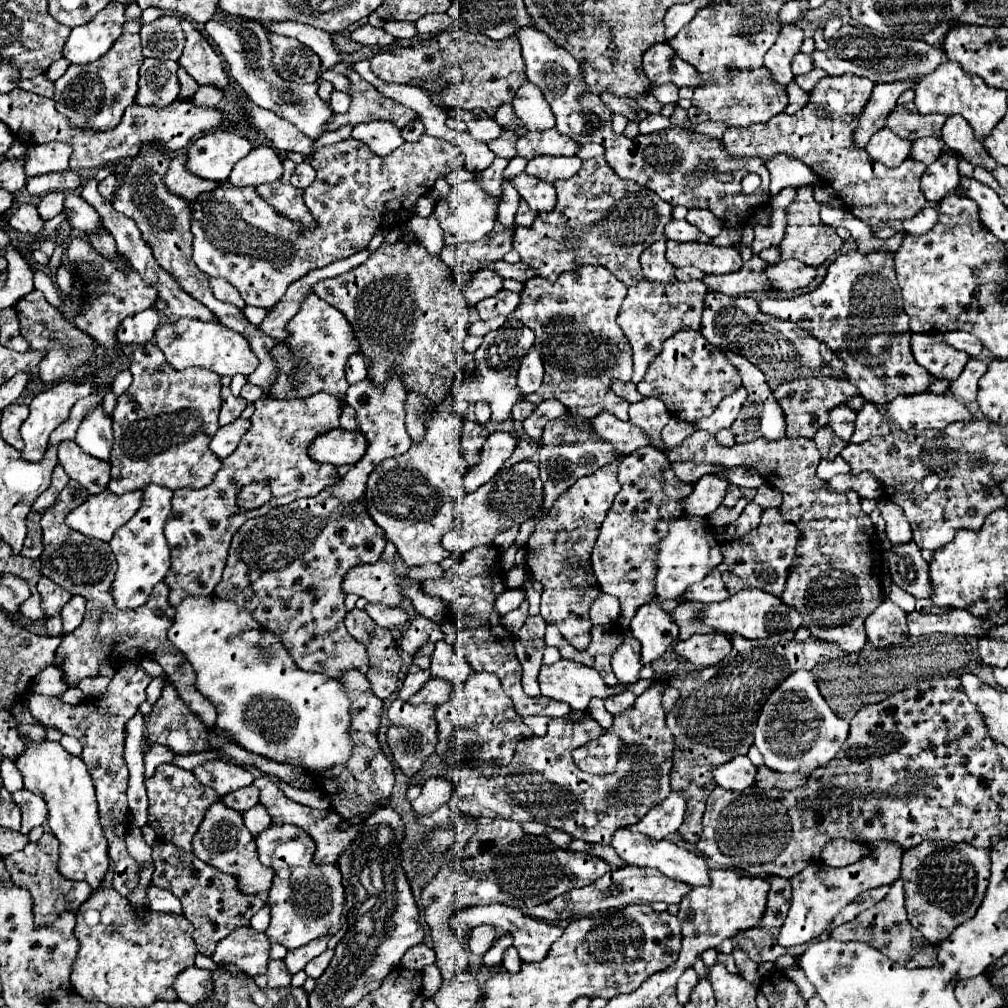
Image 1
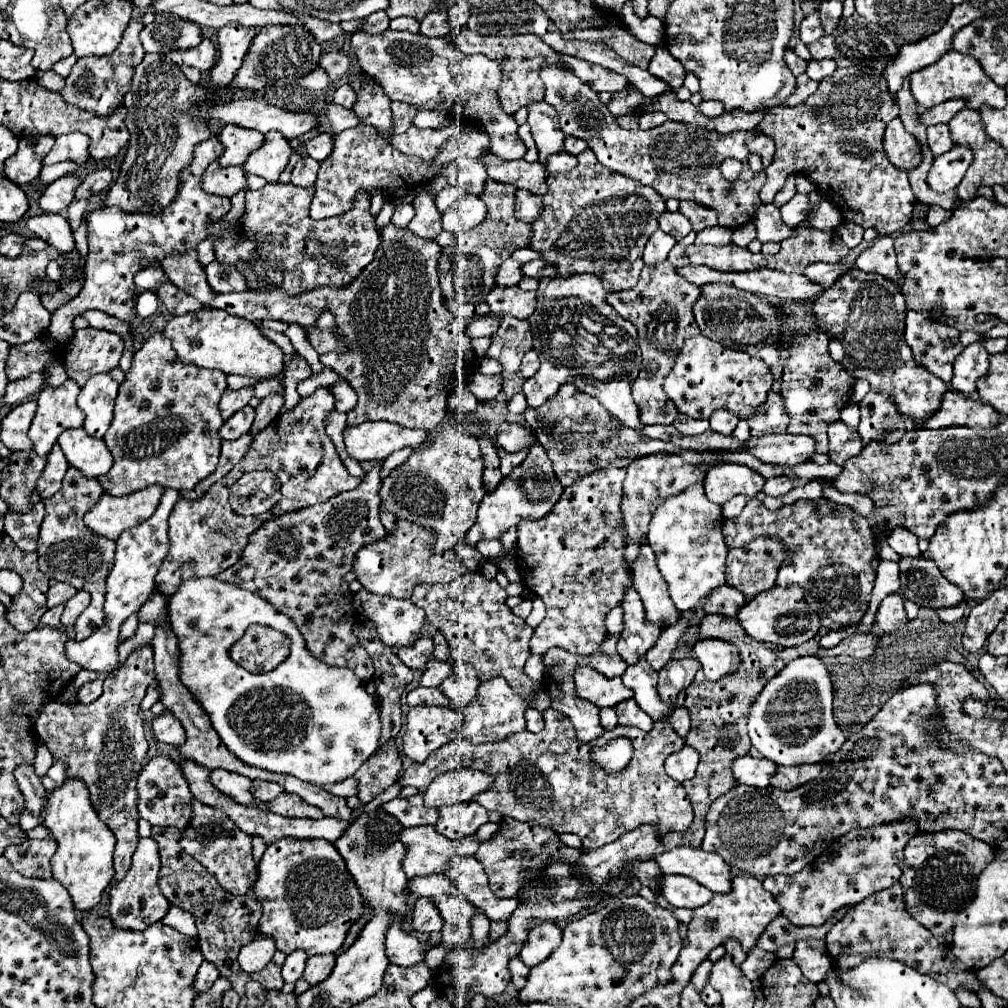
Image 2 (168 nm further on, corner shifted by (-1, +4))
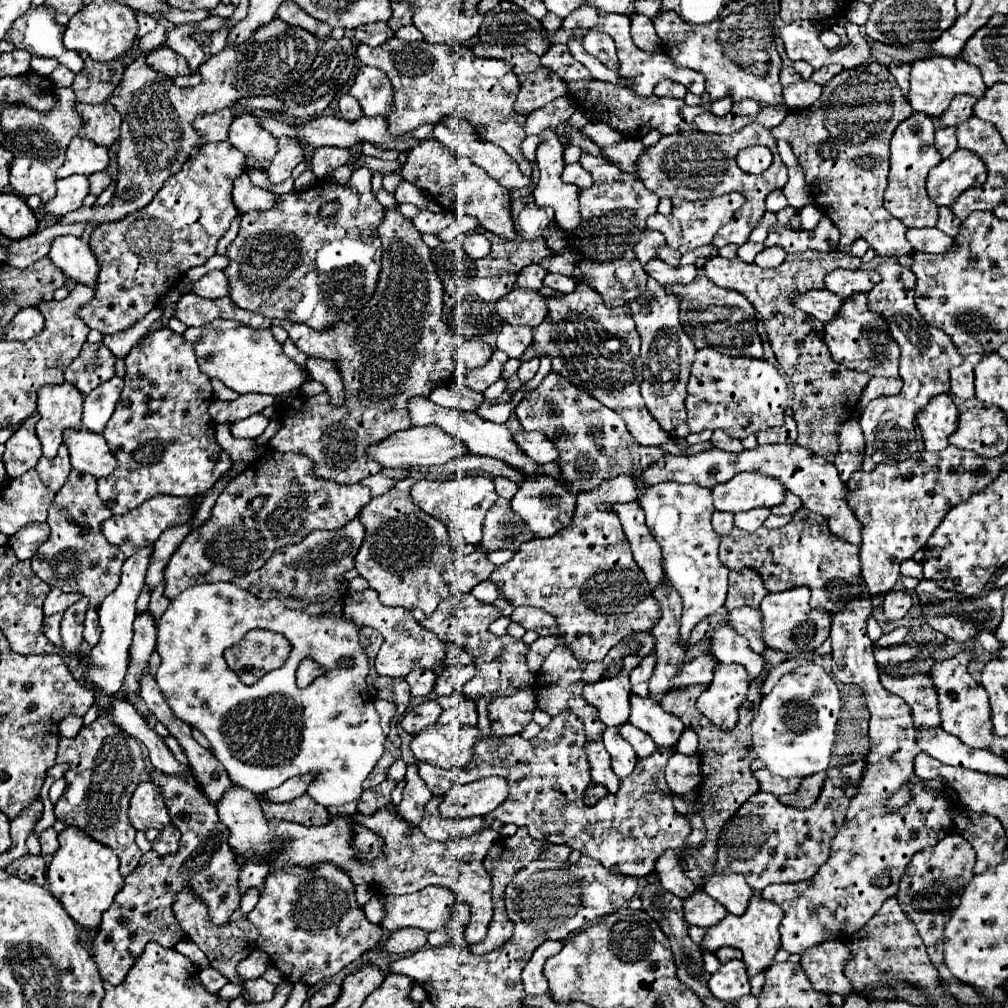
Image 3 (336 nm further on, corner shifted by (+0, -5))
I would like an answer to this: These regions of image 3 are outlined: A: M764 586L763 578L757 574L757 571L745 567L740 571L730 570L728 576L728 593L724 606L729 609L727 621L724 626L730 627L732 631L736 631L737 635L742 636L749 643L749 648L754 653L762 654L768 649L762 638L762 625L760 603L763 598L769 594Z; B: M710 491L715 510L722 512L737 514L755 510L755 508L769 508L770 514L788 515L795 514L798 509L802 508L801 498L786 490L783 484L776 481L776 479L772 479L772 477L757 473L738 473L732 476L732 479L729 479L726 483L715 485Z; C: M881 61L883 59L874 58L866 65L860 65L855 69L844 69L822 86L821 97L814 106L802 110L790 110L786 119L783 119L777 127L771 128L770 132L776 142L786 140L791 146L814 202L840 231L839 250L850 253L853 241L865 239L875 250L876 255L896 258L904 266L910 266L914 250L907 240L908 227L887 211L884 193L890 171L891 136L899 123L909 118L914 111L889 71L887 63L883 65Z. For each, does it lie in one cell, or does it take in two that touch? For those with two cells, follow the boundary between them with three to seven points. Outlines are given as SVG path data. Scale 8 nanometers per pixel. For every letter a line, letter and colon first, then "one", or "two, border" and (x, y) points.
A: two, border (758, 608), (743, 605), (729, 610)
B: two, border (786, 490), (783, 501), (769, 508)
C: one

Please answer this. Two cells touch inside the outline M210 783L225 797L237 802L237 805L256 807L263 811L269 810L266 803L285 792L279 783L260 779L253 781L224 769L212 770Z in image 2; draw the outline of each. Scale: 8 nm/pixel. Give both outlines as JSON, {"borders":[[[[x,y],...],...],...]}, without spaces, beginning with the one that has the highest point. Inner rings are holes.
{"borders":[[[[224,769],[212,770],[210,783],[214,788],[225,794],[225,797],[232,798],[237,805],[256,807],[258,810],[269,810],[269,805],[262,804],[252,794],[252,781],[240,774],[229,773]]],[[[259,779],[252,781],[251,792],[258,801],[261,801],[262,804],[266,804],[285,791],[283,786],[280,786],[279,783]]]]}

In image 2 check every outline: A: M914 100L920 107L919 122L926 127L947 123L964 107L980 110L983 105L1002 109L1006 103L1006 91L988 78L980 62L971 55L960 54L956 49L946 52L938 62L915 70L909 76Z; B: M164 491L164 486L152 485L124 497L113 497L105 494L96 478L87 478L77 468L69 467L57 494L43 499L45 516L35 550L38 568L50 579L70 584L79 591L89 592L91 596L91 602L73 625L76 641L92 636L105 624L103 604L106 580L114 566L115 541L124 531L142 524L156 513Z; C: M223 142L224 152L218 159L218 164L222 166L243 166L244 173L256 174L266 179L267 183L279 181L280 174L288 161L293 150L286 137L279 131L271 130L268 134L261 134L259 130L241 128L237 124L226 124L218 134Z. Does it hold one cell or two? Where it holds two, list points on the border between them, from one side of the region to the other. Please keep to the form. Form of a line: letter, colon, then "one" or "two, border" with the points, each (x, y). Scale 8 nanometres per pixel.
A: two, border (967, 106), (960, 97), (955, 97), (920, 110)
B: two, border (104, 493), (83, 518), (84, 522), (94, 532), (114, 541)
C: two, border (266, 135), (262, 145), (246, 159), (243, 165)

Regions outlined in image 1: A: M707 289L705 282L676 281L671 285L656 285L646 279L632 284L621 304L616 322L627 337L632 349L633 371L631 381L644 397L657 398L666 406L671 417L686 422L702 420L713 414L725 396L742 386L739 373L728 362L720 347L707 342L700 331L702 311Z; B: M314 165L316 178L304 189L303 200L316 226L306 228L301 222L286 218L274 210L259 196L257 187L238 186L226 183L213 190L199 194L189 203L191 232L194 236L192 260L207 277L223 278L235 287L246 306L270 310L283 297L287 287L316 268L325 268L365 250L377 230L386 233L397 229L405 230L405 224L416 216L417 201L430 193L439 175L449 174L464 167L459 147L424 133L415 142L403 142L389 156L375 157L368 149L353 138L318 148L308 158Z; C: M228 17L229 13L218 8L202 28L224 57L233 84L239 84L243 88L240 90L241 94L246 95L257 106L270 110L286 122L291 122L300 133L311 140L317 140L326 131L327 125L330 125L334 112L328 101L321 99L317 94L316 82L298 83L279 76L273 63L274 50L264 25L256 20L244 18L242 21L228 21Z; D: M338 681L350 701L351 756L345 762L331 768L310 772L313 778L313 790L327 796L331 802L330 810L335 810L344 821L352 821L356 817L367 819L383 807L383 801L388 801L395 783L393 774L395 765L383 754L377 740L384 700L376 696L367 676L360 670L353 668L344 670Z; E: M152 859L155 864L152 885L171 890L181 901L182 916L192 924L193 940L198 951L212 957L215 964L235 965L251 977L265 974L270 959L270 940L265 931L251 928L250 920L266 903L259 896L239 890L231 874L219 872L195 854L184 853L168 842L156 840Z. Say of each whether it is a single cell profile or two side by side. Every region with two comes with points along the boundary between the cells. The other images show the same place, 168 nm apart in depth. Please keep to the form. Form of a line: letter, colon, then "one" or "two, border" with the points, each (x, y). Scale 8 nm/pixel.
A: two, border (699, 331), (679, 330), (665, 338), (649, 362), (643, 377), (635, 384)
B: one
C: one
D: one
E: two, border (250, 925), (236, 926), (225, 937), (220, 938), (215, 943), (212, 956)

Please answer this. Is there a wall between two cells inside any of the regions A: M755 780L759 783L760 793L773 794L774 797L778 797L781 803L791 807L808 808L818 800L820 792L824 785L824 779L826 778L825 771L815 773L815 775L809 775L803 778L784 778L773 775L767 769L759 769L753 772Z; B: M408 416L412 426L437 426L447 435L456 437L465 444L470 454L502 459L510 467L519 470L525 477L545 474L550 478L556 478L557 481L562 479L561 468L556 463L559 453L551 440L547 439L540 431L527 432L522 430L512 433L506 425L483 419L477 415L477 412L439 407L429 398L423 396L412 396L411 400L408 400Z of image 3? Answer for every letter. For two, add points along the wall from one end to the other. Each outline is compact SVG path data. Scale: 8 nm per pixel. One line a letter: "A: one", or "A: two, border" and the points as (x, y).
A: two, border (801, 778), (796, 790), (783, 793), (778, 797)
B: two, border (513, 433), (513, 441), (529, 458), (537, 463), (555, 462)

